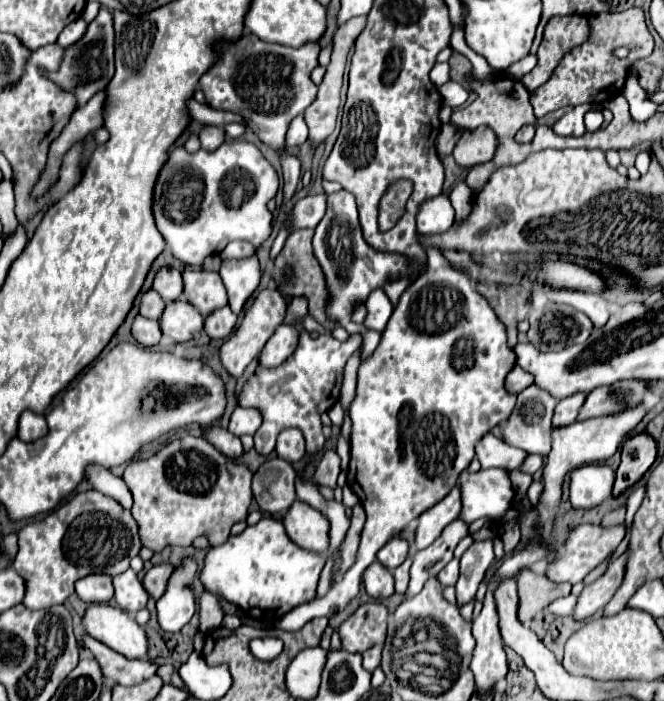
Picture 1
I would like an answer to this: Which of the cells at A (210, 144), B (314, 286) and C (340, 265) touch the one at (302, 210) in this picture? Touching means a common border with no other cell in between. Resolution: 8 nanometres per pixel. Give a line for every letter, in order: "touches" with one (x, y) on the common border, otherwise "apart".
A: apart
B: touches (304, 227)
C: touches (325, 212)

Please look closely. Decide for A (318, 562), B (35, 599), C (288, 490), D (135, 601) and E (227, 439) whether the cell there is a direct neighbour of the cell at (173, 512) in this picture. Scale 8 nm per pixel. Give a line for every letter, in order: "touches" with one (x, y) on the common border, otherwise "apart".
A: touches (222, 542)
B: touches (137, 527)
C: touches (251, 487)
D: apart
E: touches (220, 451)

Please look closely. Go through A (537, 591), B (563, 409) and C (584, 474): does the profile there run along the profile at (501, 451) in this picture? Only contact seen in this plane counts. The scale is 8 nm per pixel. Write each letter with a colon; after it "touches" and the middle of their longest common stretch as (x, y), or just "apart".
A: apart
B: apart
C: apart

